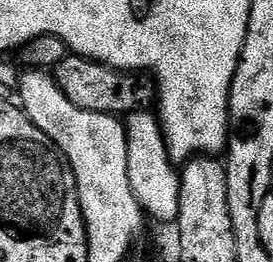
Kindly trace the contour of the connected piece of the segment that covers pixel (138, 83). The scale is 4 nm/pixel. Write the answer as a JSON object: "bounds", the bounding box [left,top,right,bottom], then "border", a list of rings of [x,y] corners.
{"bounds":[53,55,157,118],"border":[[[67,55],[53,69],[53,75],[61,94],[65,94],[77,110],[89,110],[93,114],[126,118],[133,112],[150,109],[157,100],[157,85],[150,75],[111,68],[84,56]]]}

